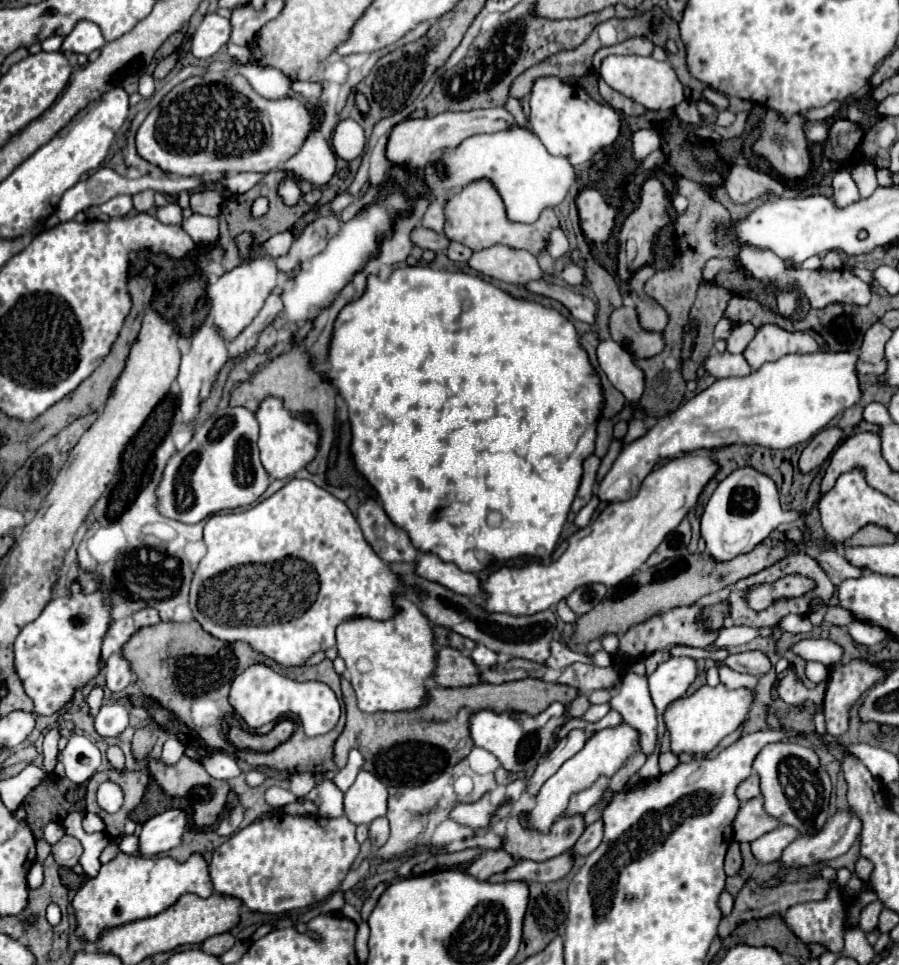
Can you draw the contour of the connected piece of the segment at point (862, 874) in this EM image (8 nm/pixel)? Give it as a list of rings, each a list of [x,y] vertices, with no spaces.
[[[860,856],[858,860],[856,860],[856,876],[858,878],[862,878],[862,882],[866,884],[866,888],[864,890],[868,890],[868,878],[870,878],[870,872],[872,872],[872,862],[868,860],[868,858],[864,858],[864,856]]]

